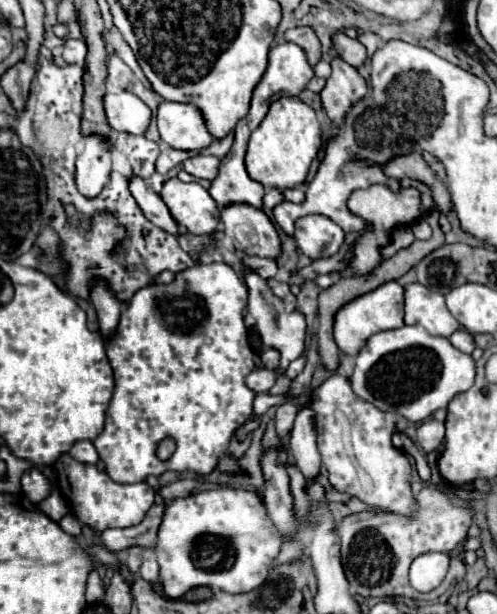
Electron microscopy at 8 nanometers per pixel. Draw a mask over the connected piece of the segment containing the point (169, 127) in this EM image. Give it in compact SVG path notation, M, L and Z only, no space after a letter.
M163 101L157 109L157 127L161 139L179 151L199 151L213 141L195 105Z

